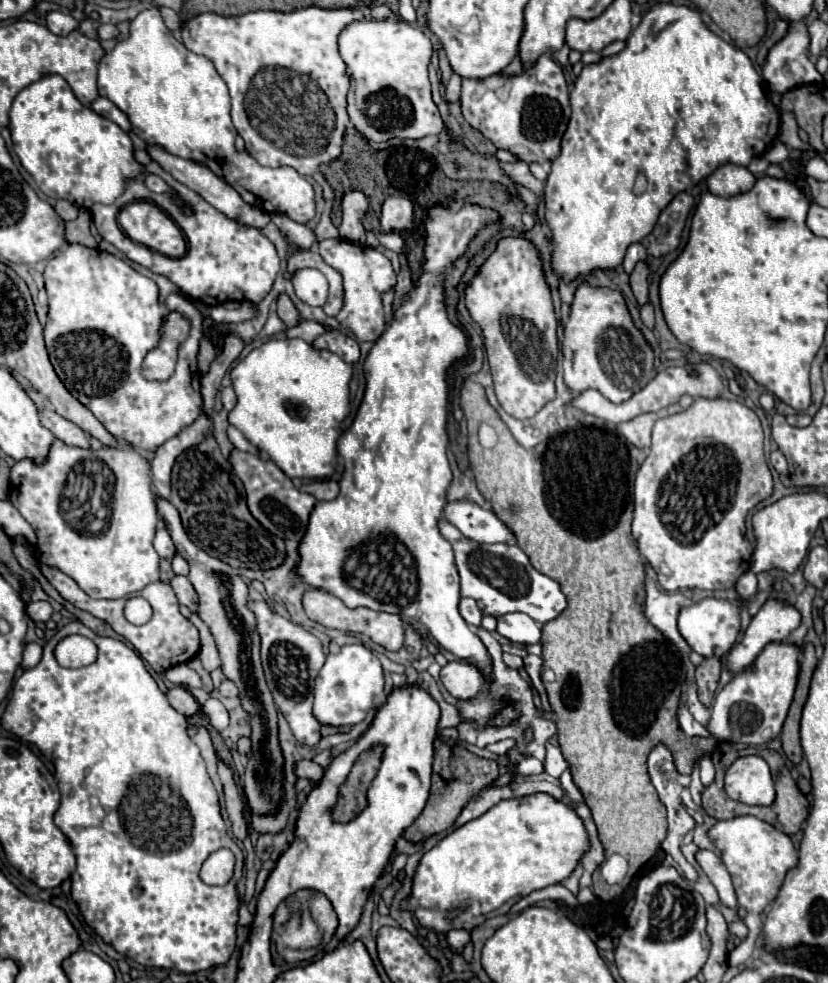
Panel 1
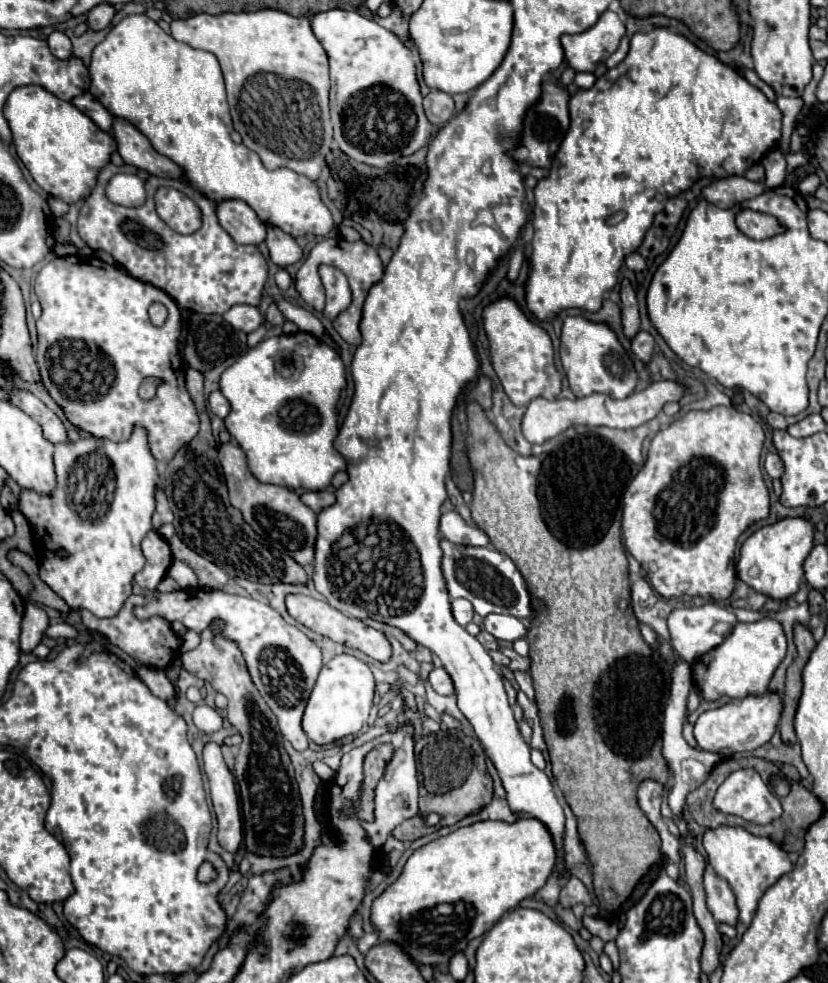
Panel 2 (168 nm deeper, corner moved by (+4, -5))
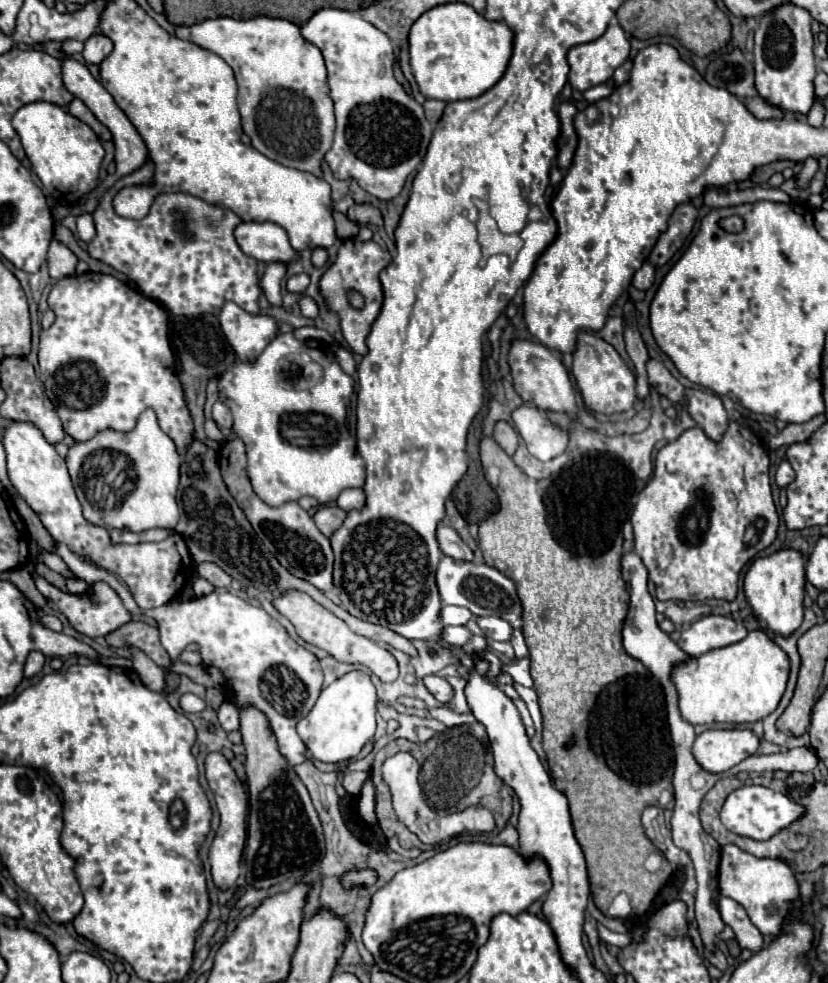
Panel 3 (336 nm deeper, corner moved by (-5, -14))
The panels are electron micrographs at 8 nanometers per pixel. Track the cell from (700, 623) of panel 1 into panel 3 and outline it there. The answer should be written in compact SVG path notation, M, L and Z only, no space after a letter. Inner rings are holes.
M703 616L689 628L681 630L677 646L691 658L697 658L709 650L725 648L747 636L747 628L727 616Z

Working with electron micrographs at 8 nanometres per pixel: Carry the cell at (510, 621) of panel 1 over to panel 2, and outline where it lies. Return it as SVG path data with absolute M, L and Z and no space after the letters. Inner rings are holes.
M498 613L486 615L484 629L502 641L516 641L526 635L526 625L512 615L498 615Z

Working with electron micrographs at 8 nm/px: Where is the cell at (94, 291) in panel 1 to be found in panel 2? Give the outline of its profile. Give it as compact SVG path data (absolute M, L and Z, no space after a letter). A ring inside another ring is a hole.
M78 255L54 257L50 263L46 263L36 277L34 291L42 305L42 317L36 321L36 361L40 367L42 385L56 405L66 413L68 421L80 431L112 441L128 439L132 427L142 425L148 429L152 455L160 463L168 463L176 451L198 433L198 413L184 387L184 369L178 355L180 311L174 299L170 299L162 289L130 277L120 267ZM152 303L162 303L168 309L168 319L162 327L154 327L148 319L148 307ZM146 377L160 381L156 387L156 397L150 401L142 401L138 397L138 387Z

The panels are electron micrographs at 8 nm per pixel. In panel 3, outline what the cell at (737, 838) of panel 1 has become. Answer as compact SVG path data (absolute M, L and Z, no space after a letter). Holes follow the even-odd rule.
M727 844L721 848L719 892L741 904L761 934L777 936L793 900L799 896L799 884L787 862L779 858L757 858L735 844Z

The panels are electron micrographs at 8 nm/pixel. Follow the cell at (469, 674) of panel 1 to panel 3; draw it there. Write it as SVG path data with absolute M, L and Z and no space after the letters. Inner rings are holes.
M425 676L423 682L425 682L425 686L429 688L429 692L431 692L439 702L449 704L449 702L453 700L453 688L451 688L451 684L449 684L445 678L441 678L441 676Z

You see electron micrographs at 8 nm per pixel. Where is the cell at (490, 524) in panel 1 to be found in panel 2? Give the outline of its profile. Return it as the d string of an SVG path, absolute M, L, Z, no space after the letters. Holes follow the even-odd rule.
M454 511L442 513L438 531L444 539L448 539L450 543L456 543L456 545L470 545L470 547L488 547L490 545L490 539L484 531L480 531L478 527L466 525L464 519Z

